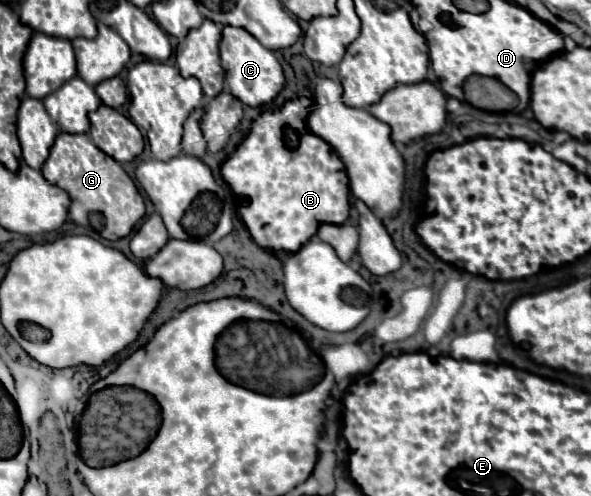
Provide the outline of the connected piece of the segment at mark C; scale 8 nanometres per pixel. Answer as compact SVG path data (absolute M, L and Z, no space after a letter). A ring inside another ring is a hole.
M223 27L223 37L219 43L221 53L221 65L225 69L225 81L229 85L229 91L241 99L249 107L259 107L275 99L275 95L281 91L285 77L279 61L275 59L273 51L263 47L253 35L249 35L243 27Z

